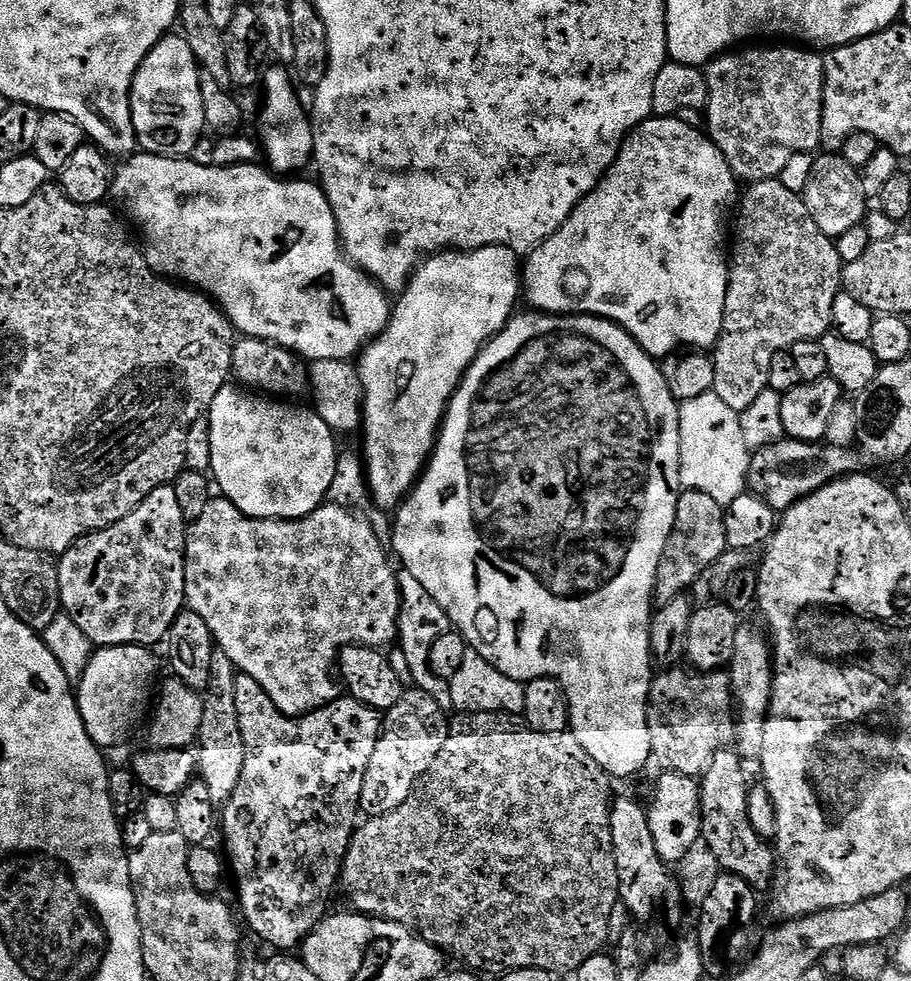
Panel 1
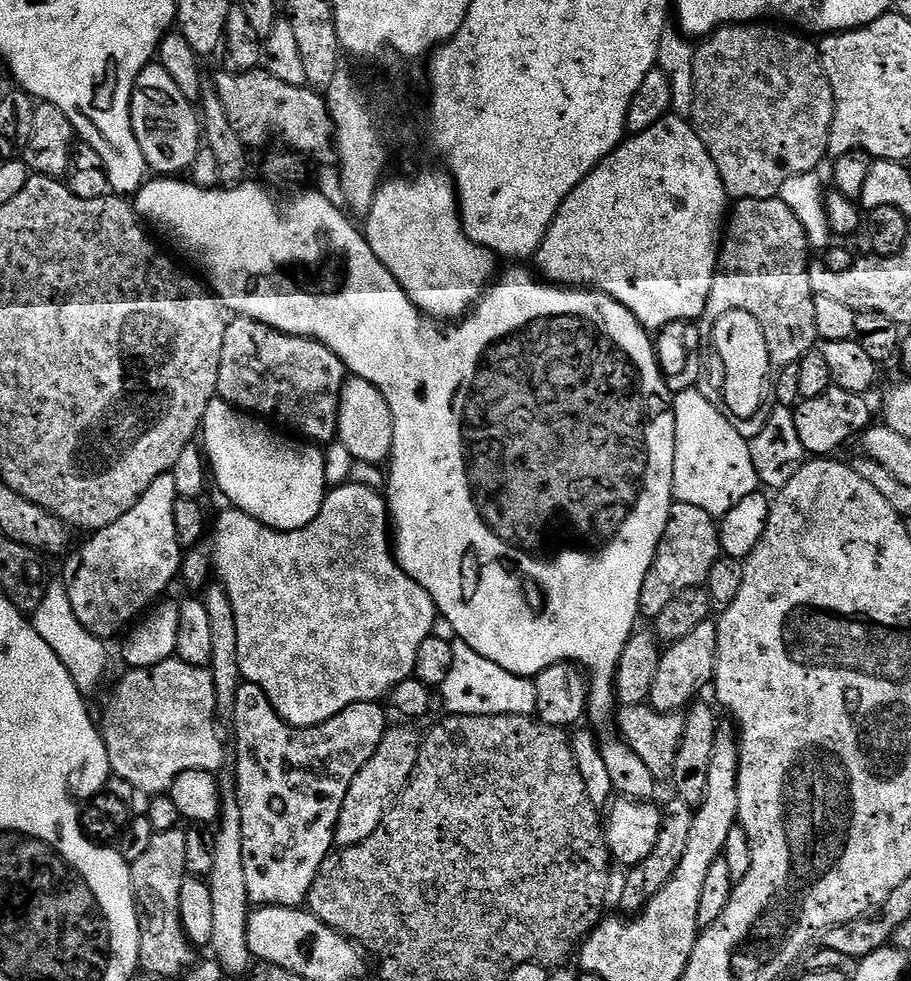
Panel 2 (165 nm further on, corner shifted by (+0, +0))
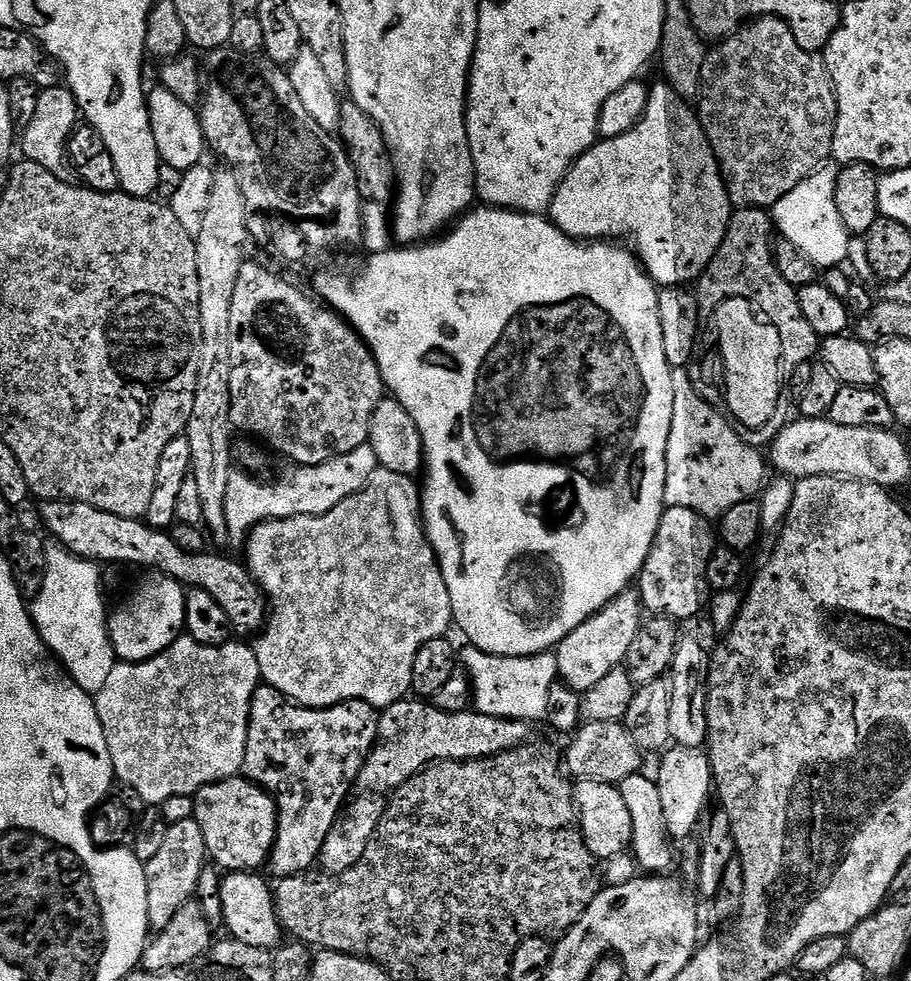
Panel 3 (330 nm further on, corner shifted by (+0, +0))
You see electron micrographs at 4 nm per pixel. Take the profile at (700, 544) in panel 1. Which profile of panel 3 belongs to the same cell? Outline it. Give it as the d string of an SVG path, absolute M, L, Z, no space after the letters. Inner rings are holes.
M686 506L665 507L662 518L658 522L658 534L654 534L650 554L638 577L640 603L652 616L669 616L677 622L683 622L691 616L698 615L703 608L705 611L710 600L706 566L710 562L710 554L717 546L718 536L714 531L713 521L709 517L698 514L694 510L686 510Z

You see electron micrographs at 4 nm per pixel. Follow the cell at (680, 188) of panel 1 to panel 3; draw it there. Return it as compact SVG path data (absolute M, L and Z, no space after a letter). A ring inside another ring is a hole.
M667 82L659 83L651 85L644 117L630 131L618 138L601 139L573 162L572 169L564 175L563 182L560 183L558 190L554 194L550 209L550 219L558 230L562 230L562 234L566 234L572 240L581 242L623 242L631 249L636 259L644 265L644 270L648 273L648 277L657 286L660 288L678 288L699 281L701 274L708 269L714 254L718 254L718 250L726 238L726 230L732 220L734 205L728 196L714 150L706 138L704 127L700 125L697 109L689 101L683 100Z

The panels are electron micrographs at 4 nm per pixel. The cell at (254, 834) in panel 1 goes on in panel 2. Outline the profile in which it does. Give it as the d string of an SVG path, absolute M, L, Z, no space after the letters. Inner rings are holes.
M241 683L234 711L236 748L240 754L236 774L240 778L238 801L242 812L246 879L253 905L281 904L284 908L299 908L307 901L320 867L329 863L328 855L336 844L336 827L346 794L358 770L370 762L374 750L378 750L384 733L390 727L384 706L383 703L367 700L352 704L334 718L312 728L296 728L281 715L273 697L265 692L261 684Z

